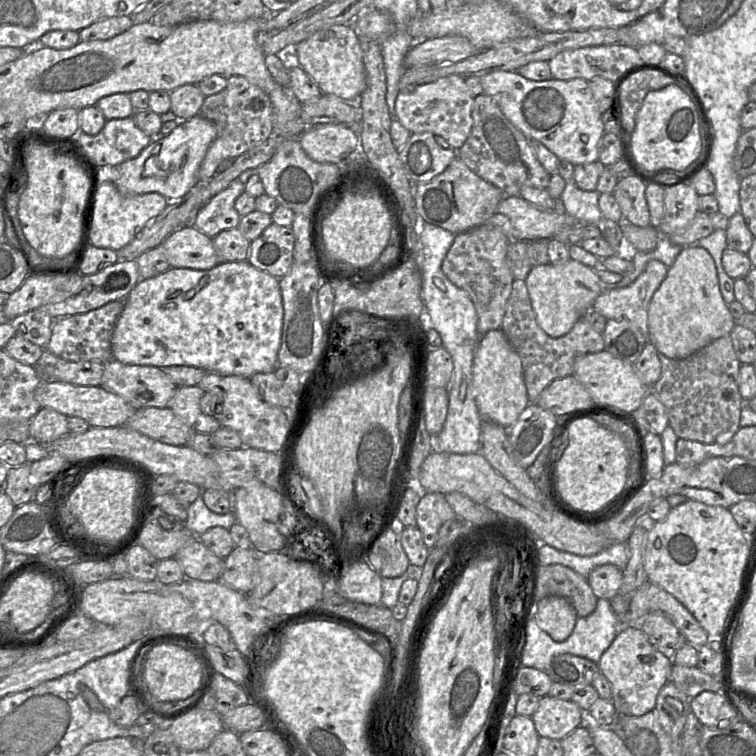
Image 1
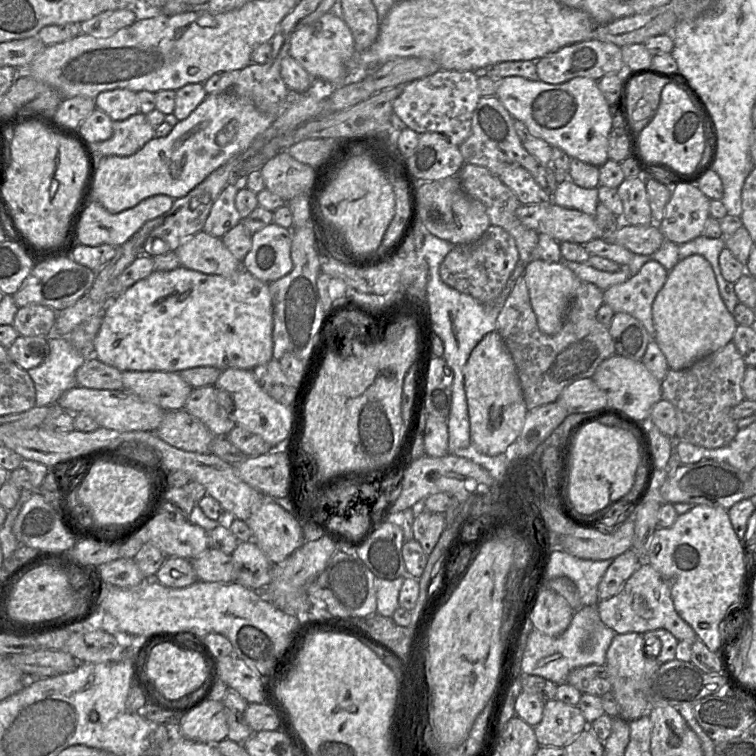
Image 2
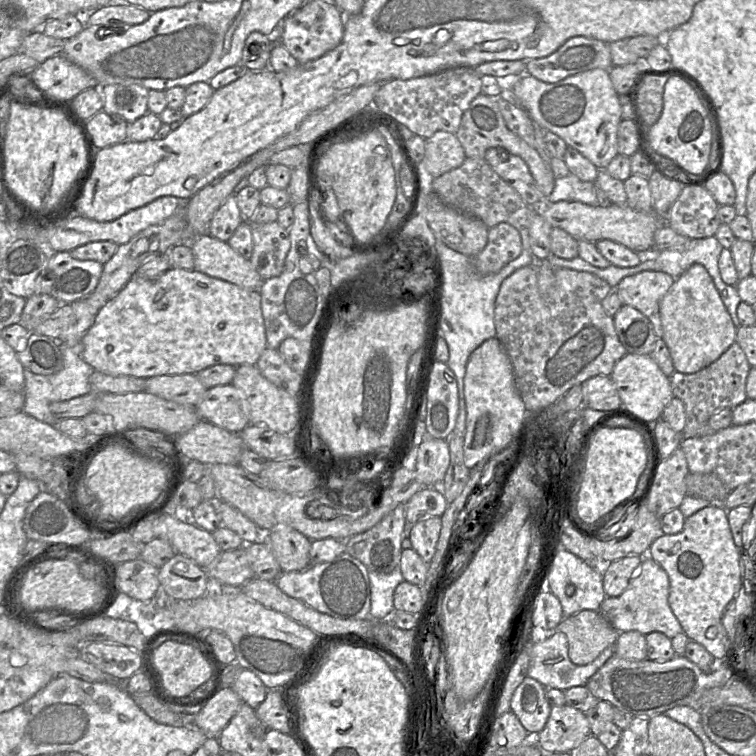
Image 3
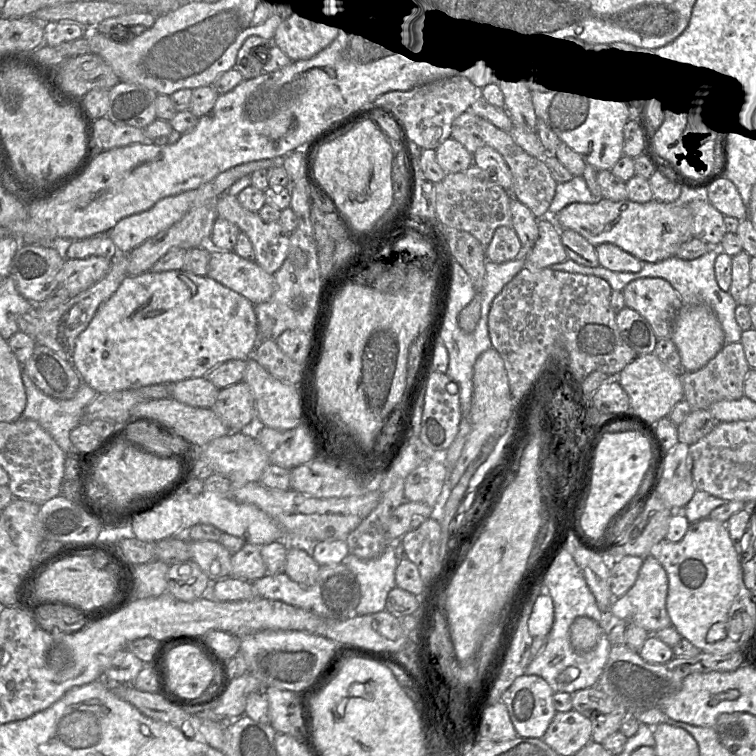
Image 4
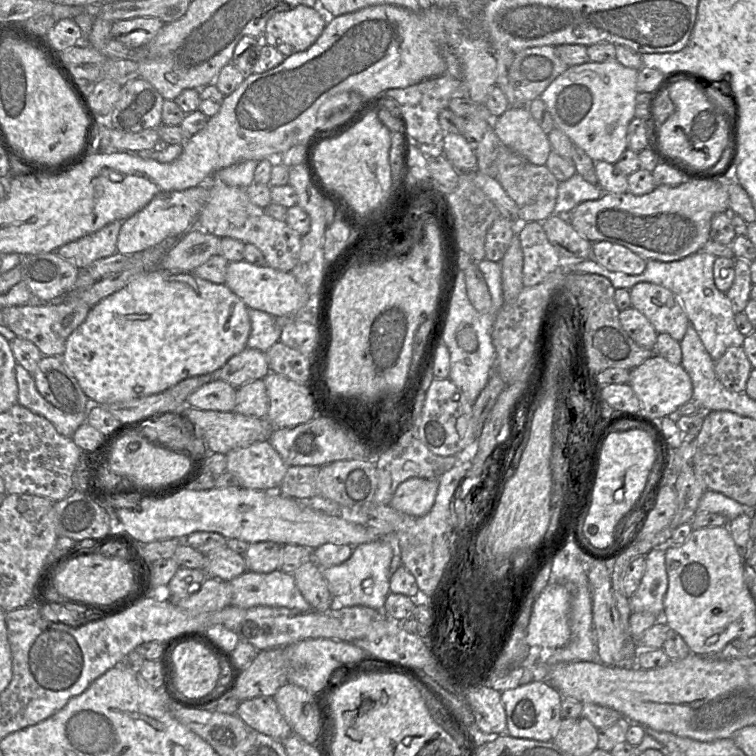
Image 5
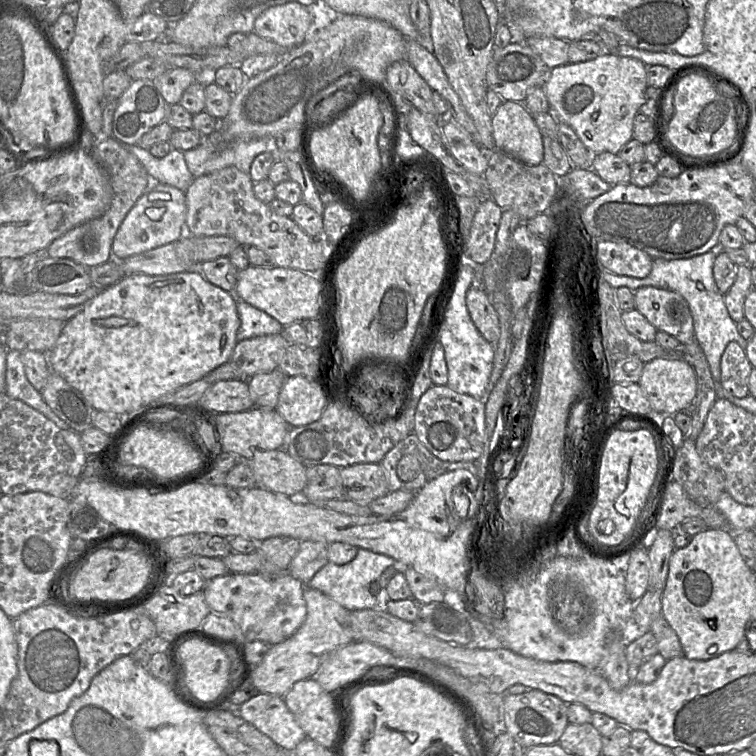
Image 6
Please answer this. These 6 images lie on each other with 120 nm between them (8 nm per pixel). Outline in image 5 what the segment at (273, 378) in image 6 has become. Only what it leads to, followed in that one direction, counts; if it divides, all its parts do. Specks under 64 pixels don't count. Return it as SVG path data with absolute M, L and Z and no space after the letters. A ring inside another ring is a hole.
M263 379L250 381L236 389L234 412L256 418L266 418L269 398Z

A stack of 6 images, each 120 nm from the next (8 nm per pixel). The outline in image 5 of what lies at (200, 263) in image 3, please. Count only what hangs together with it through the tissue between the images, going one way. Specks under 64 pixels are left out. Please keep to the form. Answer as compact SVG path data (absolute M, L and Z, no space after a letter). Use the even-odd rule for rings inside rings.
M246 260L227 264L225 284L248 308L264 311L275 318L294 314L308 301L306 289L291 272L280 271L270 266L257 266Z

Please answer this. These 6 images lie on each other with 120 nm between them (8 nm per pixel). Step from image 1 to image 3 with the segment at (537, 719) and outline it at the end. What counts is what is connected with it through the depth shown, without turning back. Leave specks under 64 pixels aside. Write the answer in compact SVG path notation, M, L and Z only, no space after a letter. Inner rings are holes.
M568 705L552 706L544 728L532 740L545 753L570 753L589 735L584 712Z

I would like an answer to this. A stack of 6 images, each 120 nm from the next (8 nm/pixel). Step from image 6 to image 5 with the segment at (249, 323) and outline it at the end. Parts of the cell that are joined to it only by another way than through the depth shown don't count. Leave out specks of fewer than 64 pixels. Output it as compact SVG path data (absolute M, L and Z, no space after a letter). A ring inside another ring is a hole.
M248 308L251 331L247 347L265 353L280 339L280 327L272 315L253 308Z

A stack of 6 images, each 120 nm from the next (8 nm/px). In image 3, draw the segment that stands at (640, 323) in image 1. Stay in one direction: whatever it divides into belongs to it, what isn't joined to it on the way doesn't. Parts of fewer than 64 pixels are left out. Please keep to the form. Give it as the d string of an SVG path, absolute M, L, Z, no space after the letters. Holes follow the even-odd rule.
M647 270L623 278L614 289L623 305L634 307L648 318L658 339L663 329L660 318L660 302L675 279L661 271Z

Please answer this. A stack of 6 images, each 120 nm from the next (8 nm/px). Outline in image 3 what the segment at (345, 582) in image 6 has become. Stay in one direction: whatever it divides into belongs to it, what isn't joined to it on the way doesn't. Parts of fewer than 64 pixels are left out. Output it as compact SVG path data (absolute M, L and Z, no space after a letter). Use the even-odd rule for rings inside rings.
M400 567L390 573L368 570L370 585L370 617L374 620L389 620L395 610L393 597L399 583L404 581Z

